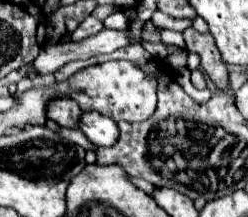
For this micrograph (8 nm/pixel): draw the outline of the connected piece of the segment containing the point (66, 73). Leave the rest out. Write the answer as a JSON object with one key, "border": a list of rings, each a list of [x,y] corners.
{"border":[[[91,57],[91,59],[87,59],[87,61],[73,61],[73,63],[67,63],[67,65],[63,65],[61,69],[55,71],[55,79],[57,79],[59,83],[61,83],[61,81],[67,81],[67,79],[73,77],[79,69],[89,67],[89,65],[95,65],[95,63],[99,63],[99,57]]]}

